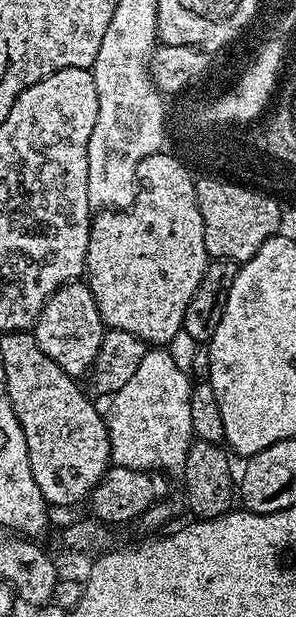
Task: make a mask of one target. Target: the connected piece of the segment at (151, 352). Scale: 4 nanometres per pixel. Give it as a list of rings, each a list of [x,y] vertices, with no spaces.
[[[146,349],[139,368],[112,395],[105,426],[109,429],[109,457],[112,465],[132,470],[168,472],[184,467],[195,435],[191,428],[191,378],[176,365],[168,349]]]

